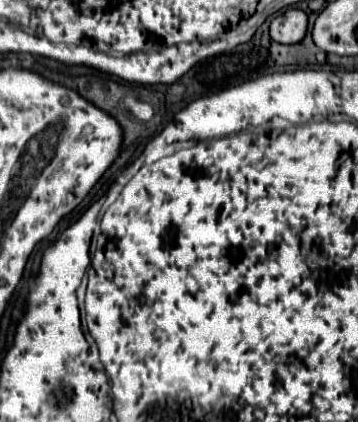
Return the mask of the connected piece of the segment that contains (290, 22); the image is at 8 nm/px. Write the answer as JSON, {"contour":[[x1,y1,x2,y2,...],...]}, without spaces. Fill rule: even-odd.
{"contour":[[286,8,270,22,270,38,280,44,296,44,304,38,308,18,298,8]]}

